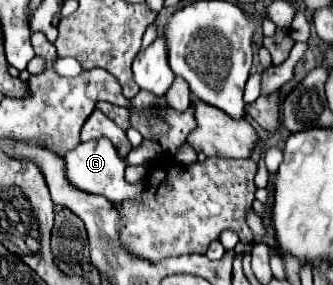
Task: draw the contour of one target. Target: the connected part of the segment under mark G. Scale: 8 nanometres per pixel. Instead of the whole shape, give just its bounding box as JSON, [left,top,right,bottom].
[65,138,145,202]

